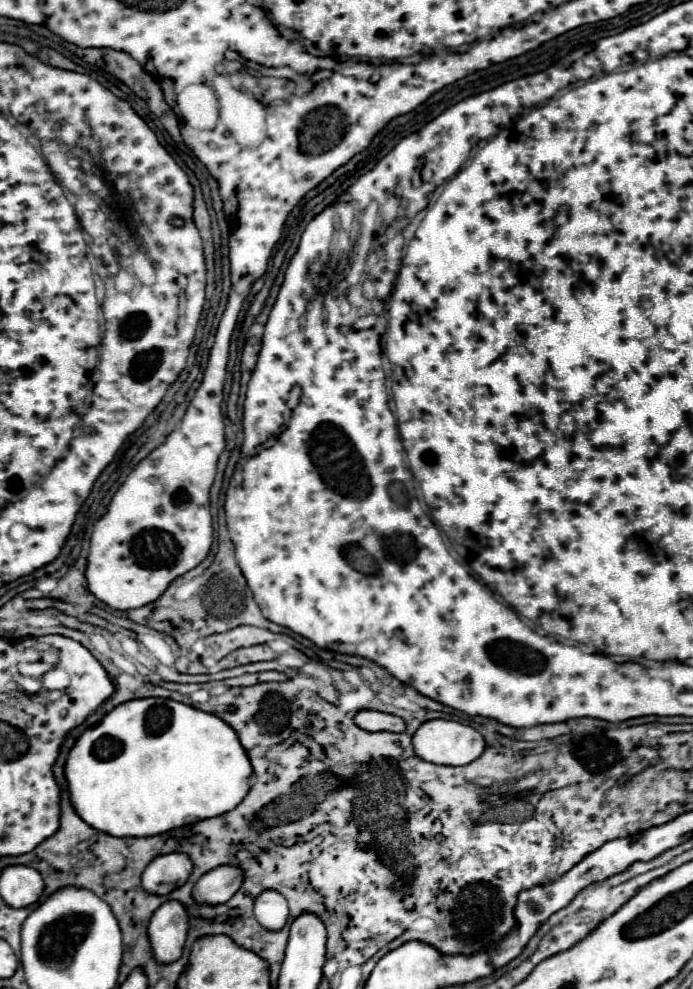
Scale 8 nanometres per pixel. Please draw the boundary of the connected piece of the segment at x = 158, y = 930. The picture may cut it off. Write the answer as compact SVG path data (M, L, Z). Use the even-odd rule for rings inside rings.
M163 903L149 921L149 945L155 961L173 963L181 957L187 937L187 913L181 903Z

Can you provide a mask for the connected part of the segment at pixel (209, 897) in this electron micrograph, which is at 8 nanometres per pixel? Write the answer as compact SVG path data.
M221 865L205 873L193 885L193 899L197 905L221 905L227 903L241 887L241 871L233 865Z

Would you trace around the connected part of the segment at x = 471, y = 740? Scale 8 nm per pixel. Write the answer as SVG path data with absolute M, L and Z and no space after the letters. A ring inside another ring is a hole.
M433 719L425 721L413 735L413 749L415 755L427 763L435 765L467 765L475 761L483 749L485 749L485 739L481 733L477 733L473 727L461 725L457 721L447 721L447 719Z

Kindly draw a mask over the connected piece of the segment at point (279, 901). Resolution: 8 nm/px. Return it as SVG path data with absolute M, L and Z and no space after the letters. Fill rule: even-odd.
M263 891L255 899L255 919L269 931L279 931L289 919L287 899L277 891Z

